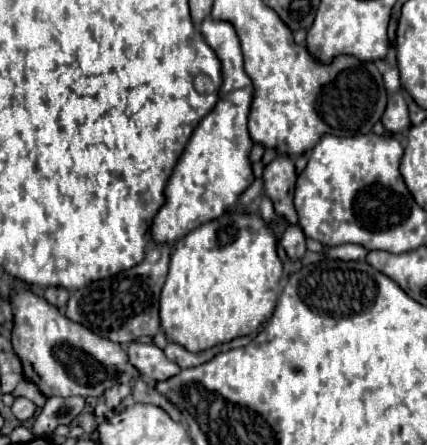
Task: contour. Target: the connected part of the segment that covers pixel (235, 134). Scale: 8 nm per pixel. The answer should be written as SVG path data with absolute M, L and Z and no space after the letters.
M211 17L201 23L201 35L221 59L223 85L219 89L219 101L215 109L193 131L165 187L165 205L155 215L151 227L151 235L159 243L175 243L189 231L197 229L197 225L215 221L217 217L221 217L221 213L225 213L225 209L233 209L239 195L253 183L249 163L253 141L247 131L247 117L253 103L253 83L243 71L239 37L229 21L215 21Z

